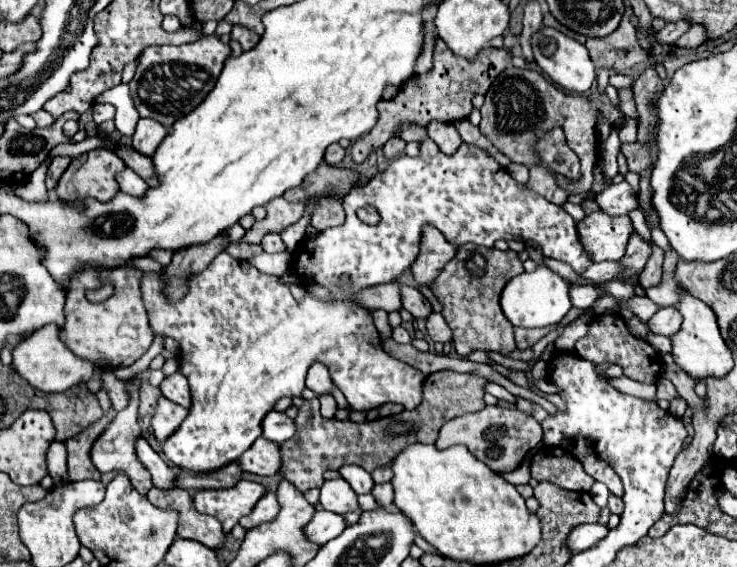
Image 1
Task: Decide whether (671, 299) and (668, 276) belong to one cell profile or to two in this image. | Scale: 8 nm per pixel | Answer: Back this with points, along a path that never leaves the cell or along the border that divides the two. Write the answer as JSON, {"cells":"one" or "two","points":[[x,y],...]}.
{"cells":"one","points":[[667,288]]}

